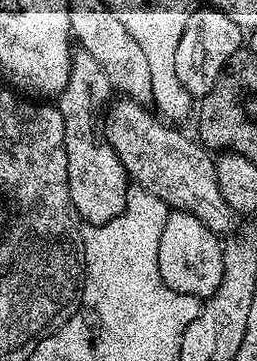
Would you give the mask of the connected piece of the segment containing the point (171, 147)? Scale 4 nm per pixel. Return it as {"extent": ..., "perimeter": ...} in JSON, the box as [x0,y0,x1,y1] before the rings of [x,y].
{"extent":[103,100,235,235],"perimeter":[[[117,100],[108,106],[109,118],[106,121],[104,118],[103,136],[123,163],[125,172],[140,188],[163,199],[170,210],[194,213],[212,233],[225,235],[233,225],[235,214],[216,183],[214,154],[200,140],[193,138],[192,141],[187,134],[177,130],[180,128],[166,123],[156,112],[148,113],[142,102]]]}

